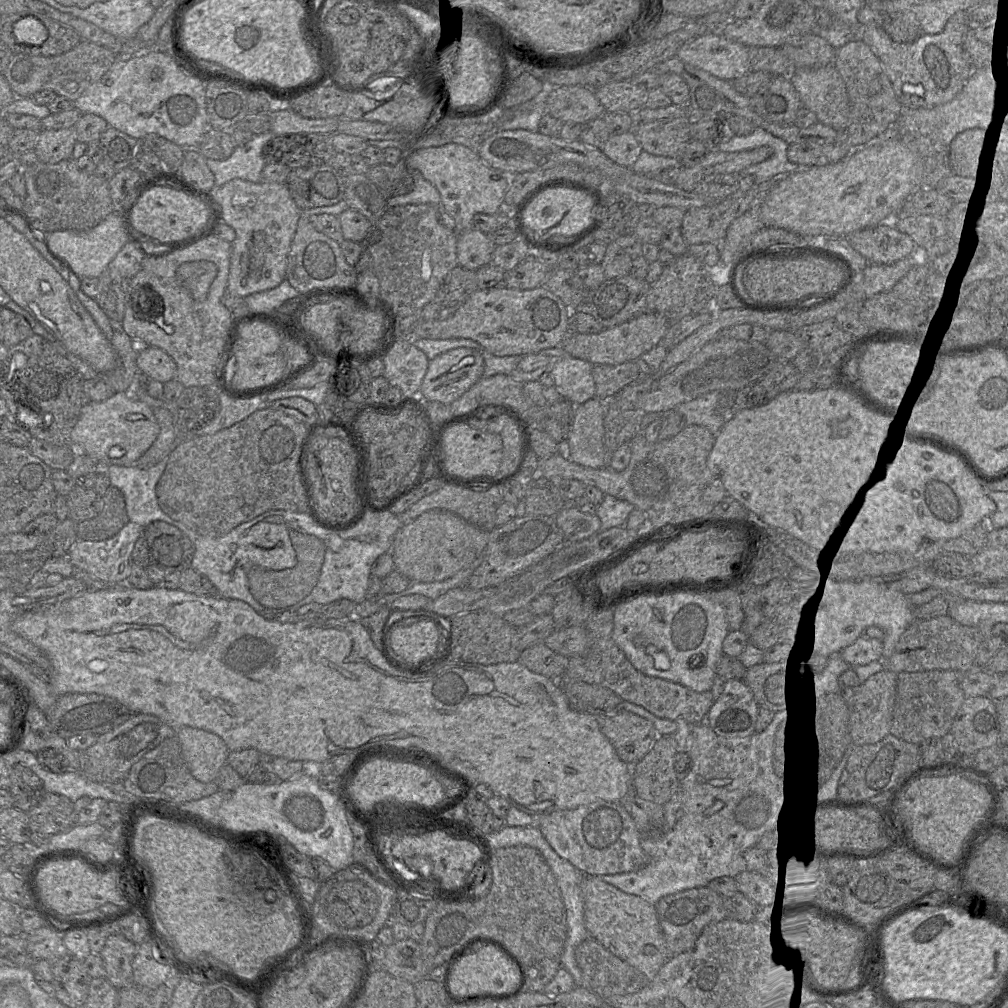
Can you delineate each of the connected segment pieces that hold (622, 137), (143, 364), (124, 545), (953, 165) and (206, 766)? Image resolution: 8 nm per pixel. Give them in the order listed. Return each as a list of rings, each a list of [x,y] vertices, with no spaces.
[[[633,130],[612,134],[601,149],[610,160],[625,167],[632,167],[642,152]]]
[[[140,346],[136,364],[138,371],[147,375],[149,379],[166,383],[176,378],[176,363],[160,348]]]
[[[129,521],[115,536],[105,540],[76,540],[71,546],[67,558],[77,569],[113,585],[127,585],[131,570],[131,553],[143,527]]]
[[[964,130],[953,138],[948,147],[951,173],[974,177],[990,155],[988,141],[980,130]]]
[[[193,727],[177,729],[176,737],[180,743],[182,758],[192,776],[204,783],[214,781],[220,768],[227,763],[230,751],[225,742],[212,732]]]

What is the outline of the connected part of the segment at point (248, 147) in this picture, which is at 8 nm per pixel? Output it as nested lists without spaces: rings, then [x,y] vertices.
[[[271,131],[254,135],[243,146],[236,146],[226,160],[207,159],[207,166],[215,178],[215,187],[220,188],[233,179],[253,183],[263,181],[262,170],[266,164],[266,147],[274,138]]]

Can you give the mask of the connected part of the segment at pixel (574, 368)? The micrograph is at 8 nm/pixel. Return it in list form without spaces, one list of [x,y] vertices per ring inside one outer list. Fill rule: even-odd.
[[[565,354],[549,368],[554,387],[563,399],[579,405],[595,397],[593,365],[588,361]]]

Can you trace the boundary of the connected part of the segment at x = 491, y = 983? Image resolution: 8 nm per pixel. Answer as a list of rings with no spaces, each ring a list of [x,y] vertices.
[[[483,944],[479,950],[462,957],[453,967],[449,986],[453,994],[469,996],[477,993],[505,993],[516,989],[521,981],[518,965],[501,949]]]

